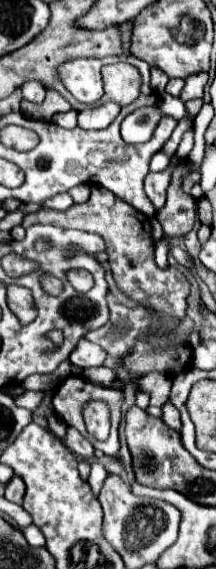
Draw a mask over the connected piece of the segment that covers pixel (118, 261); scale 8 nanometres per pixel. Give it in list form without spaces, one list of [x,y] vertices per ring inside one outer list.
[[[92,185],[90,197],[84,203],[74,203],[66,211],[50,211],[40,209],[36,213],[30,213],[24,217],[22,227],[30,227],[34,223],[50,223],[58,227],[74,227],[90,233],[98,233],[106,243],[106,253],[110,261],[110,271],[114,275],[114,281],[118,289],[140,303],[144,309],[154,313],[160,323],[172,331],[176,325],[180,325],[186,317],[186,295],[188,295],[188,281],[182,271],[176,267],[158,267],[154,261],[154,241],[152,241],[152,225],[146,215],[142,215],[138,209],[128,205],[124,199],[116,197],[112,191]]]

